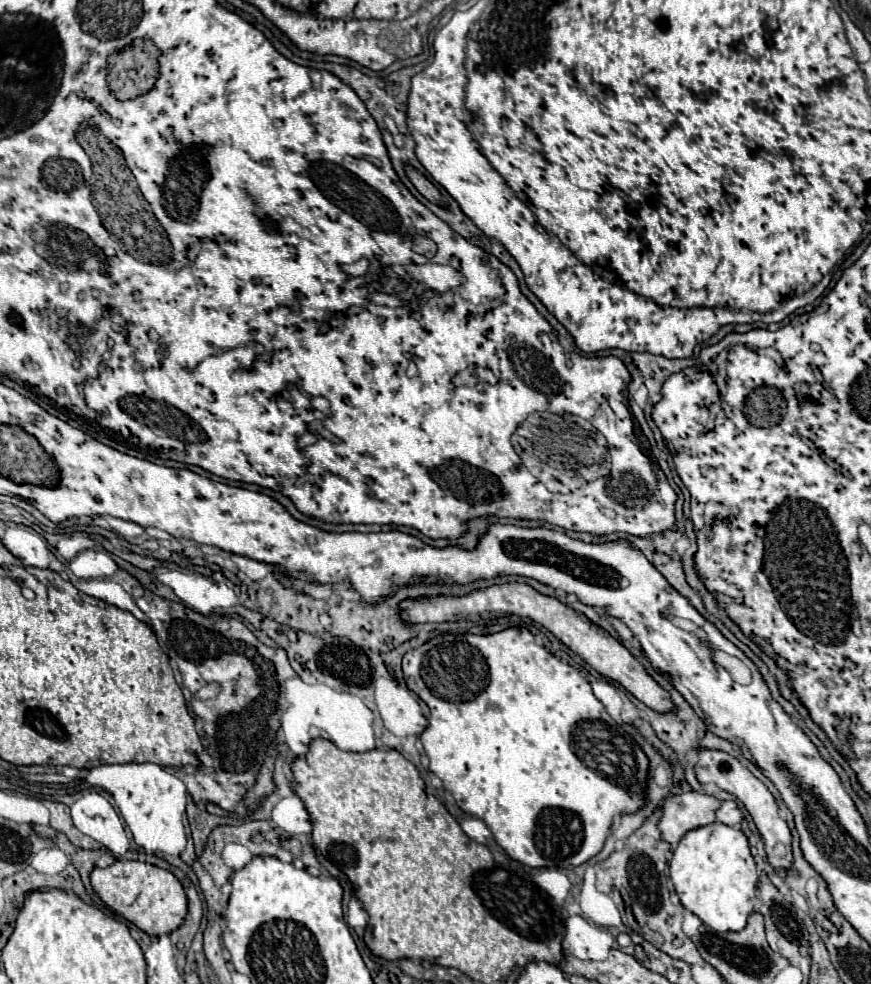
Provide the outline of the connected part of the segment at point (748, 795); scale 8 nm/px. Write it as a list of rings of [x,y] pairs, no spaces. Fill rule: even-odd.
[[[699,750],[695,772],[697,772],[697,780],[701,784],[717,784],[721,790],[733,794],[737,800],[741,800],[745,804],[745,808],[753,816],[757,830],[765,842],[769,866],[777,874],[787,874],[787,870],[791,870],[791,866],[793,866],[791,830],[789,830],[787,822],[783,818],[779,818],[779,806],[777,806],[773,794],[767,790],[767,786],[761,780],[757,780],[737,758],[733,758],[725,752],[717,752],[717,750]]]

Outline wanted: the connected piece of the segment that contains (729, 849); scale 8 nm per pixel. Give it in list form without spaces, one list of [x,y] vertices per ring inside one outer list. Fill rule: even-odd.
[[[715,822],[687,832],[673,852],[669,868],[681,904],[697,914],[711,930],[737,932],[745,928],[757,900],[757,866],[749,850],[749,840],[739,828]]]

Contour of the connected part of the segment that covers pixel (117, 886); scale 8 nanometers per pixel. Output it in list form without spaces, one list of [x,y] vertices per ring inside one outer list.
[[[115,860],[107,868],[93,868],[91,886],[97,896],[117,914],[133,922],[147,934],[171,934],[183,924],[187,914],[187,896],[183,892],[181,882],[169,872],[153,864],[131,862],[131,860]]]

